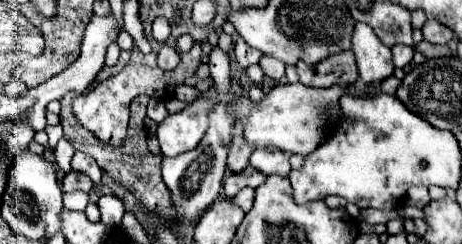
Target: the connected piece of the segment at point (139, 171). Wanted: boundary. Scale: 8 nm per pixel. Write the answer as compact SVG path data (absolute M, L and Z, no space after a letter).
M69 93L67 97L61 99L61 127L63 127L63 137L77 149L83 153L89 153L95 157L97 165L109 175L113 177L117 183L121 183L125 189L129 189L139 203L143 203L151 213L155 213L157 217L163 217L169 223L175 223L175 209L171 203L171 193L167 189L167 185L161 179L161 157L155 157L149 149L147 149L147 133L143 133L143 119L145 119L145 109L133 109L131 111L131 119L129 119L129 129L127 129L127 139L123 141L121 147L113 147L113 145L105 145L101 143L91 131L87 131L79 119L73 115L71 109L73 103L73 95Z

